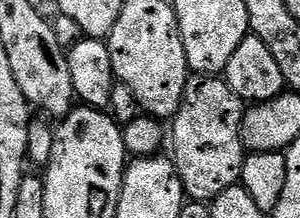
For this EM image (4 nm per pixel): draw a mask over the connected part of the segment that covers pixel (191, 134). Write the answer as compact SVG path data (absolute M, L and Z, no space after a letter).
M192 75L185 86L183 104L179 113L173 118L173 125L169 132L169 144L175 147L173 159L175 169L179 171L179 177L183 183L184 193L192 201L210 202L225 190L236 187L240 183L239 175L243 169L245 149L243 147L243 113L245 102L238 94L227 85L222 75L200 76Z

